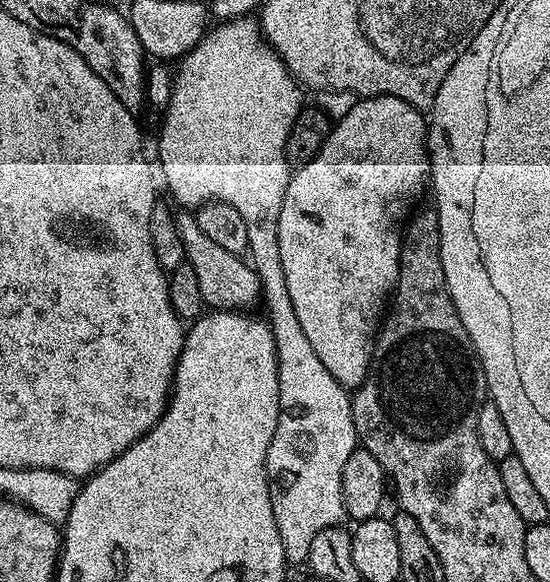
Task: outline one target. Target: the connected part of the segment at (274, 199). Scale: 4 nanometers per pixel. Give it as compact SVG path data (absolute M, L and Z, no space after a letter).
M252 18L217 23L179 61L178 66L180 69L174 72L168 106L162 112L164 129L160 132L158 172L163 187L165 184L173 196L188 207L185 209L195 210L206 200L217 200L226 202L226 206L234 206L246 221L250 263L260 279L262 304L268 307L266 319L275 336L280 383L278 426L266 454L270 502L274 506L274 522L278 524L278 534L289 565L303 565L318 530L345 523L342 466L346 466L346 458L350 458L358 441L349 389L342 387L334 374L322 366L318 354L314 354L314 346L310 346L298 322L298 314L294 314L294 302L290 302L290 289L286 286L286 270L282 270L282 254L278 254L278 214L282 210L282 198L290 175L284 147L294 122L300 116L302 88L284 64L284 59L262 38L260 25Z

